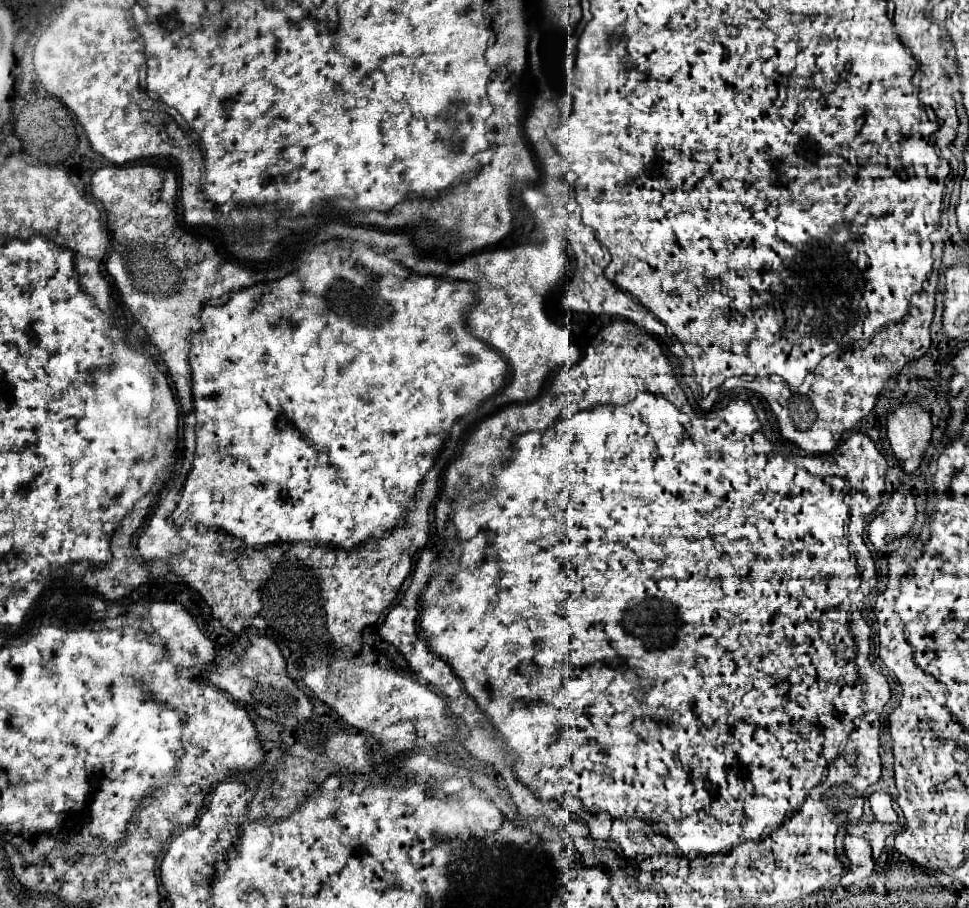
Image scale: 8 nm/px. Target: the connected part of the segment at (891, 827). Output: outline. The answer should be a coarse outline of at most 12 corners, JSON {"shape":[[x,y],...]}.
{"shape":[[874,821],[863,837],[869,840],[875,860],[887,837],[894,837],[897,824]]}

